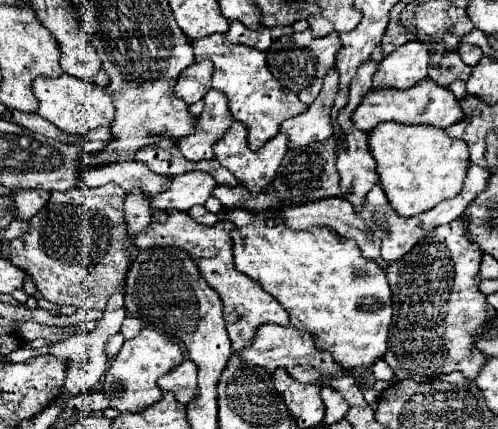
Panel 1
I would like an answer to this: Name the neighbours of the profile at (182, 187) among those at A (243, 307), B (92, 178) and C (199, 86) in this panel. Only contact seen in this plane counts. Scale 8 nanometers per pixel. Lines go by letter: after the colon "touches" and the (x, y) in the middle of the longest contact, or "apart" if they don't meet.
A: touches (176, 209)
B: touches (160, 189)
C: apart

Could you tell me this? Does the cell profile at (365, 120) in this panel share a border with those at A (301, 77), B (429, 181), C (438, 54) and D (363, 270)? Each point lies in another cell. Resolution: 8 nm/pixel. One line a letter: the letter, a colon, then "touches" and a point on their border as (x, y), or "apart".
A: apart
B: touches (406, 124)
C: touches (436, 83)
D: apart

